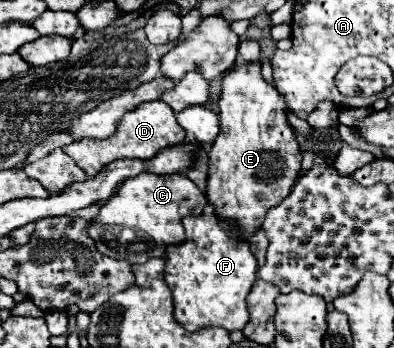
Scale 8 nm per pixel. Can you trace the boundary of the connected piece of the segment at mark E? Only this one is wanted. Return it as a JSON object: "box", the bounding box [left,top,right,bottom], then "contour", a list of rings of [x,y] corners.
{"box":[206,63,302,237],"contour":[[[260,63],[236,65],[222,79],[220,135],[208,151],[210,173],[206,197],[222,219],[236,219],[242,237],[258,229],[270,207],[276,207],[300,177],[302,153],[288,123],[284,95],[262,77]]]}

